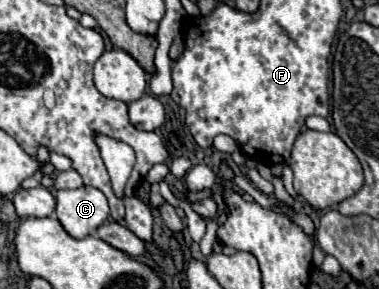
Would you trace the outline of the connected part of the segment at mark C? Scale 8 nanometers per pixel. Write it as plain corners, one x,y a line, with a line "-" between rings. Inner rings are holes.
96,187
56,191
58,221
74,239
92,235
108,219
108,213
108,201

